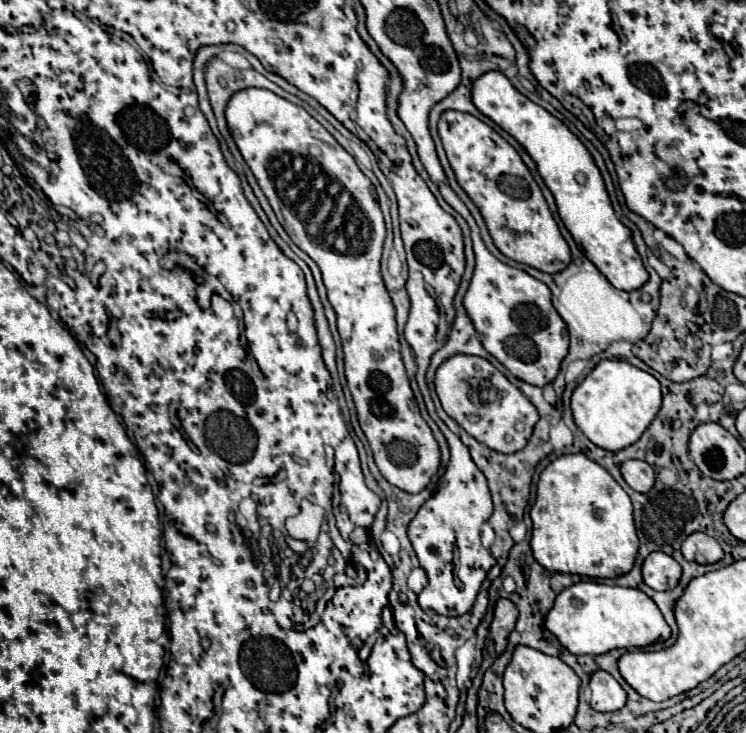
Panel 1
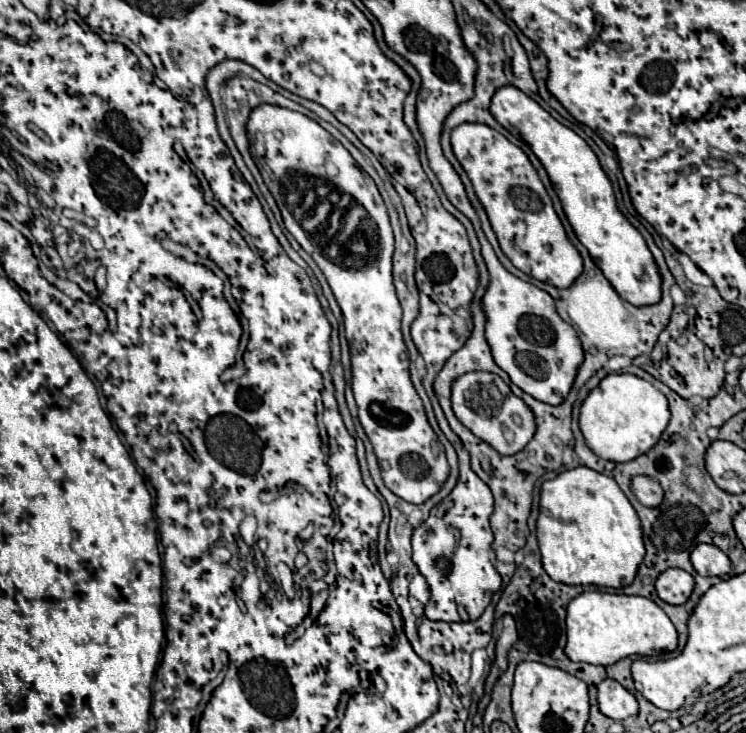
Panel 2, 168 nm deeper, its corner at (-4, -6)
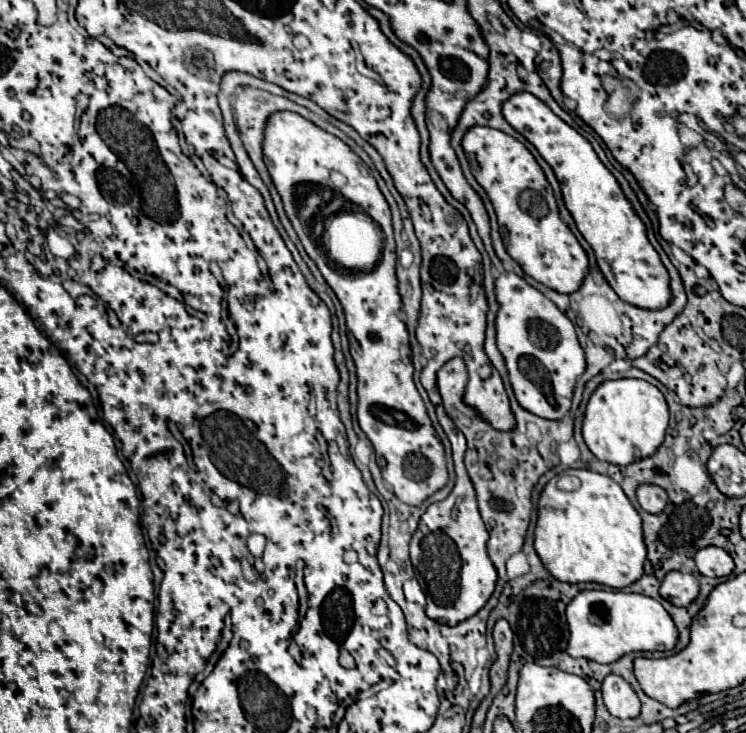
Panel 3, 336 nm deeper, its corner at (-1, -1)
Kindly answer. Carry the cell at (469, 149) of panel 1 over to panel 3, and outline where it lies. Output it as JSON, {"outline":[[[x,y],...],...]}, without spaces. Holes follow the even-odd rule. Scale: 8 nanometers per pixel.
{"outline":[[[490,126],[468,128],[462,138],[462,148],[472,176],[486,190],[496,210],[506,252],[540,284],[564,294],[578,290],[588,270],[588,256],[562,222],[552,188],[530,150],[516,138]]]}

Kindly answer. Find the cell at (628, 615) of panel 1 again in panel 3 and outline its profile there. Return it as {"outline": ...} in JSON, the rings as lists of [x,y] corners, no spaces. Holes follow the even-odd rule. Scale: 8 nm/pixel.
{"outline":[[[582,590],[566,608],[570,640],[568,654],[572,658],[588,658],[598,664],[616,662],[628,652],[672,650],[678,630],[664,606],[644,594],[628,594],[618,590]]]}

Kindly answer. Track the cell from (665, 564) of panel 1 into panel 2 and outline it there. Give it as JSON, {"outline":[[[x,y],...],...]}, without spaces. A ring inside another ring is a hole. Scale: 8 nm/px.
{"outline":[[[667,569],[657,577],[657,595],[669,605],[683,605],[695,587],[693,577],[681,569]]]}

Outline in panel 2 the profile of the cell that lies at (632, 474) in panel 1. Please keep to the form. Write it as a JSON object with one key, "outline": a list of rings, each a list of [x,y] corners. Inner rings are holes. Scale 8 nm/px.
{"outline":[[[643,475],[633,479],[633,493],[639,499],[639,503],[645,507],[659,507],[663,501],[661,485],[655,479],[649,479]]]}

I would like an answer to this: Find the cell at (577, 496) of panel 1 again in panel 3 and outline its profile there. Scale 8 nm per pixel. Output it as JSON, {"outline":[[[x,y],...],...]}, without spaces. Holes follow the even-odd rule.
{"outline":[[[566,470],[566,474],[561,475],[559,479],[558,476],[552,478],[540,494],[538,522],[534,528],[534,548],[542,564],[560,582],[570,584],[596,582],[612,588],[630,586],[642,576],[642,564],[646,560],[646,546],[642,540],[642,518],[638,516],[638,512],[622,492],[622,488],[612,478],[592,470]]]}

